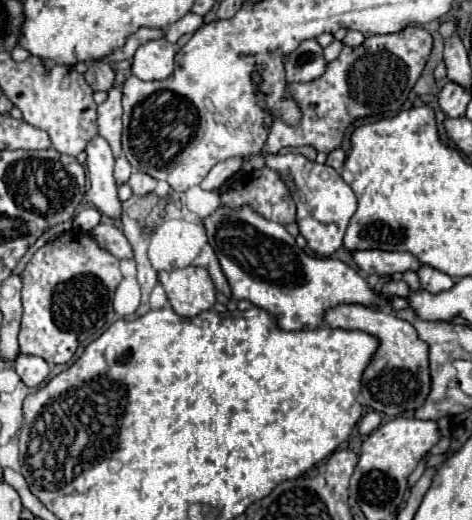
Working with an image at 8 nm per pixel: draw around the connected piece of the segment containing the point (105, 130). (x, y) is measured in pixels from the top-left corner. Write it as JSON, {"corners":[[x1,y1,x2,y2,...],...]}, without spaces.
{"corners":[[122,85,113,87,109,91,109,99,105,103,101,103,99,109,97,109,99,135,111,145,115,157,119,157,122,154,122,88]]}

